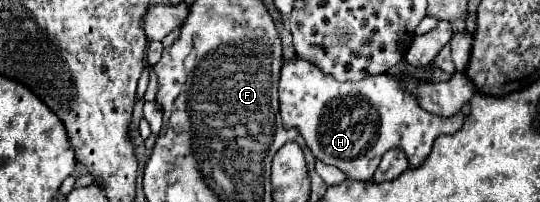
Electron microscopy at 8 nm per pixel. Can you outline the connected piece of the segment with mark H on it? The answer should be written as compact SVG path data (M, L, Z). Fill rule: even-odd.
M303 59L283 63L279 101L283 127L297 127L319 161L335 165L349 179L359 181L373 177L383 153L391 147L401 147L407 153L411 169L421 167L431 153L433 141L439 135L455 133L465 121L463 113L449 119L427 113L395 75L375 75L361 81L339 83Z

